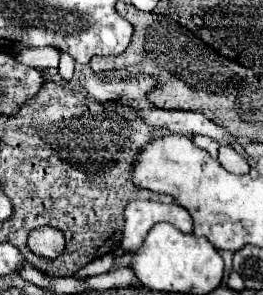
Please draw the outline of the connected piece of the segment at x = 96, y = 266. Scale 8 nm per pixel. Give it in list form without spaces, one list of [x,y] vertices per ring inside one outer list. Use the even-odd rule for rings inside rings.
[[[111,254],[99,257],[80,269],[80,271],[77,271],[74,274],[74,278],[85,279],[90,276],[107,273],[112,268],[114,261],[115,258]]]

